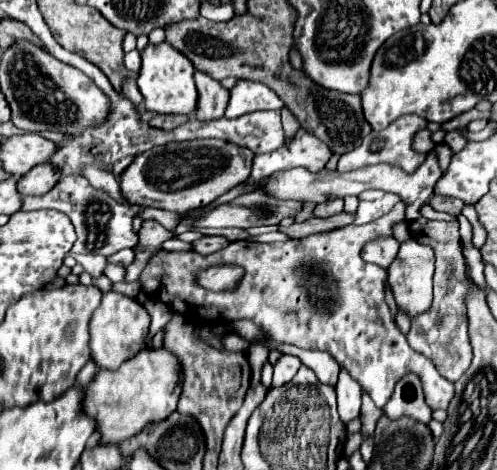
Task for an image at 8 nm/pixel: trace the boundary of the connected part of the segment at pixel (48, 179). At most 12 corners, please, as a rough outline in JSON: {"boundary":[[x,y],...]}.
{"boundary":[[50,165],[30,169],[18,181],[20,195],[44,195],[60,177]]}

